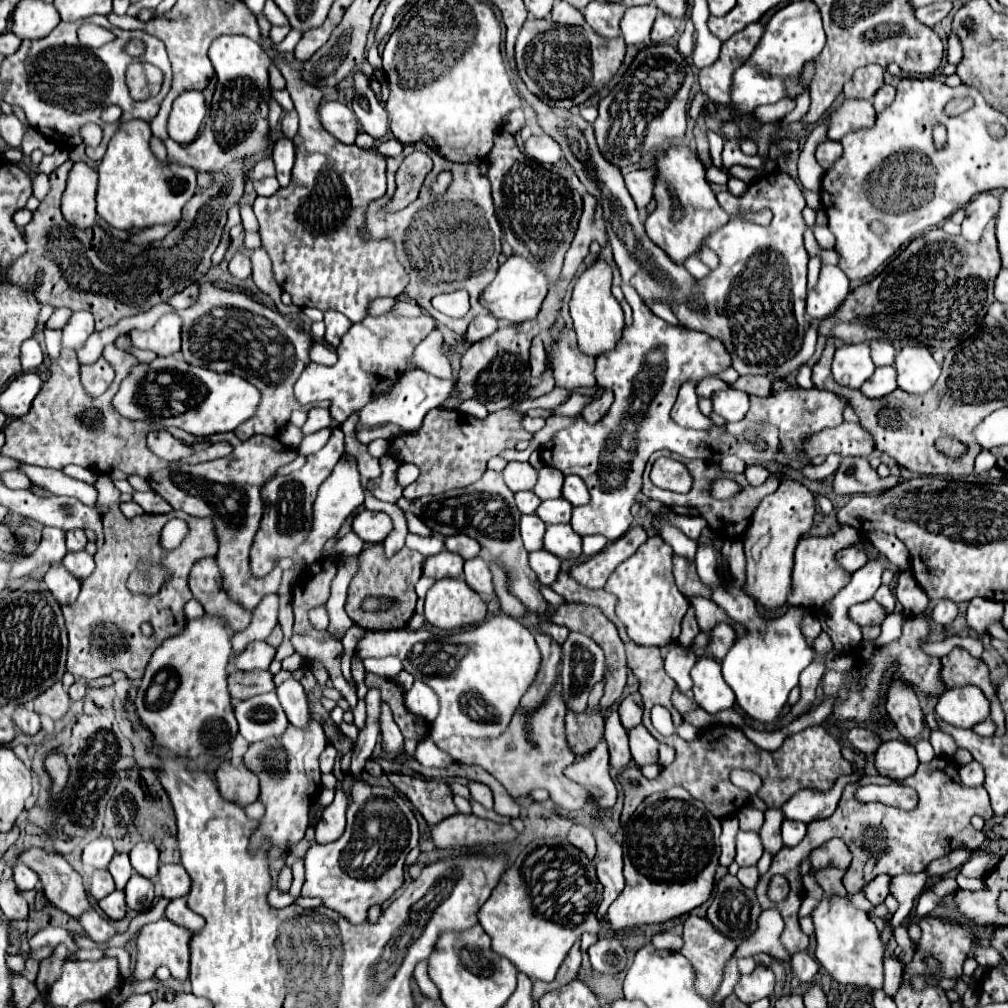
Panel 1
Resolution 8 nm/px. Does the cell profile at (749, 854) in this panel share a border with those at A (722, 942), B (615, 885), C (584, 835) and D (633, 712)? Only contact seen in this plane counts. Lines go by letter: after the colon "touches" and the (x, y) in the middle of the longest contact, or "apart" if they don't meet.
A: apart
B: apart
C: apart
D: apart

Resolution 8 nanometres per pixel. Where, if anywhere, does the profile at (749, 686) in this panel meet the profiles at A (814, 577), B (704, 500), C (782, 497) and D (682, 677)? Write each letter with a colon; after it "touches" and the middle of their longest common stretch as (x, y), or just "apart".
A: touches (800, 606)
B: touches (711, 530)
C: touches (748, 595)
D: apart

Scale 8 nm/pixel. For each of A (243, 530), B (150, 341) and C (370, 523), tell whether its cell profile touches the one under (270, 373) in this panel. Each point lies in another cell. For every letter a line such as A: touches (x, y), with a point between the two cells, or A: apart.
A: touches (253, 436)
B: touches (181, 331)
C: apart

